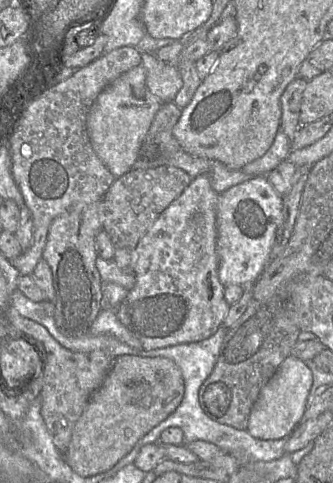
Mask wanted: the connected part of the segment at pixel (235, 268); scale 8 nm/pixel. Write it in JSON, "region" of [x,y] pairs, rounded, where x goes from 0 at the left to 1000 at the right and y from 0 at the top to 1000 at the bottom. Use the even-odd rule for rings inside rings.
{"region":[[[796,364],[706,383],[658,404],[652,424],[655,571],[673,594],[763,588],[811,538],[832,478],[853,453],[850,414]]]}

